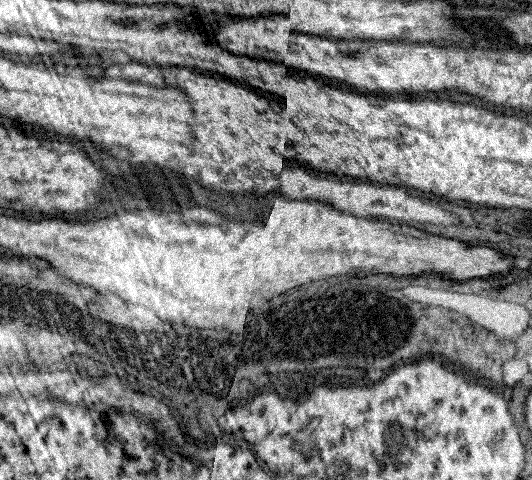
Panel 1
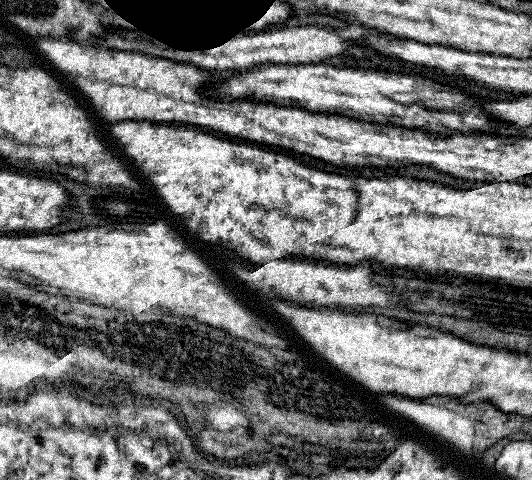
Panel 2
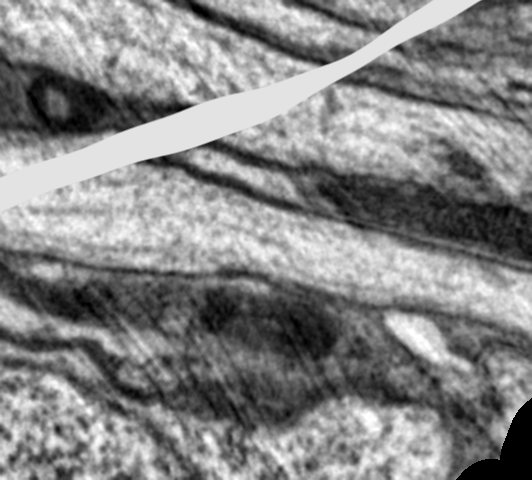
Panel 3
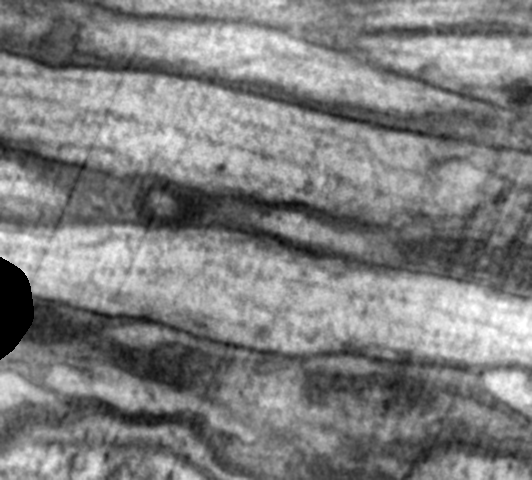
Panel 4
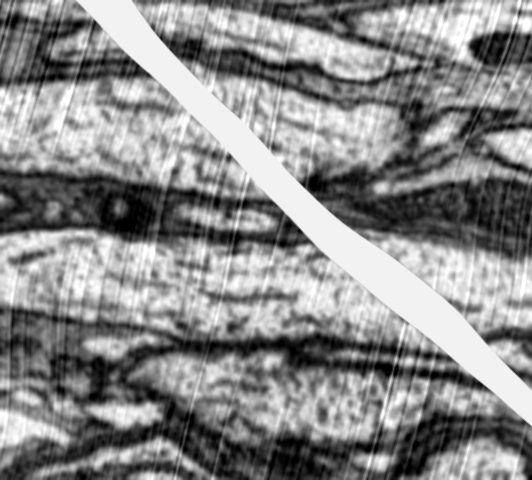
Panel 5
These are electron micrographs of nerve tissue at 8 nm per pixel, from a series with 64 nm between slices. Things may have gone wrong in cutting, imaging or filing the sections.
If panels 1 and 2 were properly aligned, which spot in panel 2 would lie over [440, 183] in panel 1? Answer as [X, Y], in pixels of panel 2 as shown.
[419, 258]

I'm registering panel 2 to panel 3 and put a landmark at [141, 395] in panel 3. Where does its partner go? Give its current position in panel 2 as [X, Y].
[227, 465]

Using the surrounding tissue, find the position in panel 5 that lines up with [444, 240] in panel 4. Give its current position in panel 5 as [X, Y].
[425, 195]

